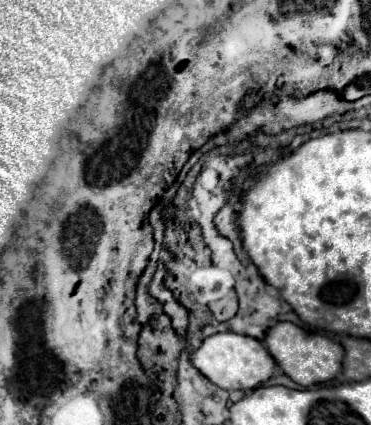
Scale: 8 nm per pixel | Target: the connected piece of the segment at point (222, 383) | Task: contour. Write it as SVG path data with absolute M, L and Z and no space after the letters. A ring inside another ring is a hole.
M222 332L206 338L202 346L194 352L192 364L214 384L224 390L252 390L264 382L268 382L276 374L276 360L270 356L266 346L250 336Z

